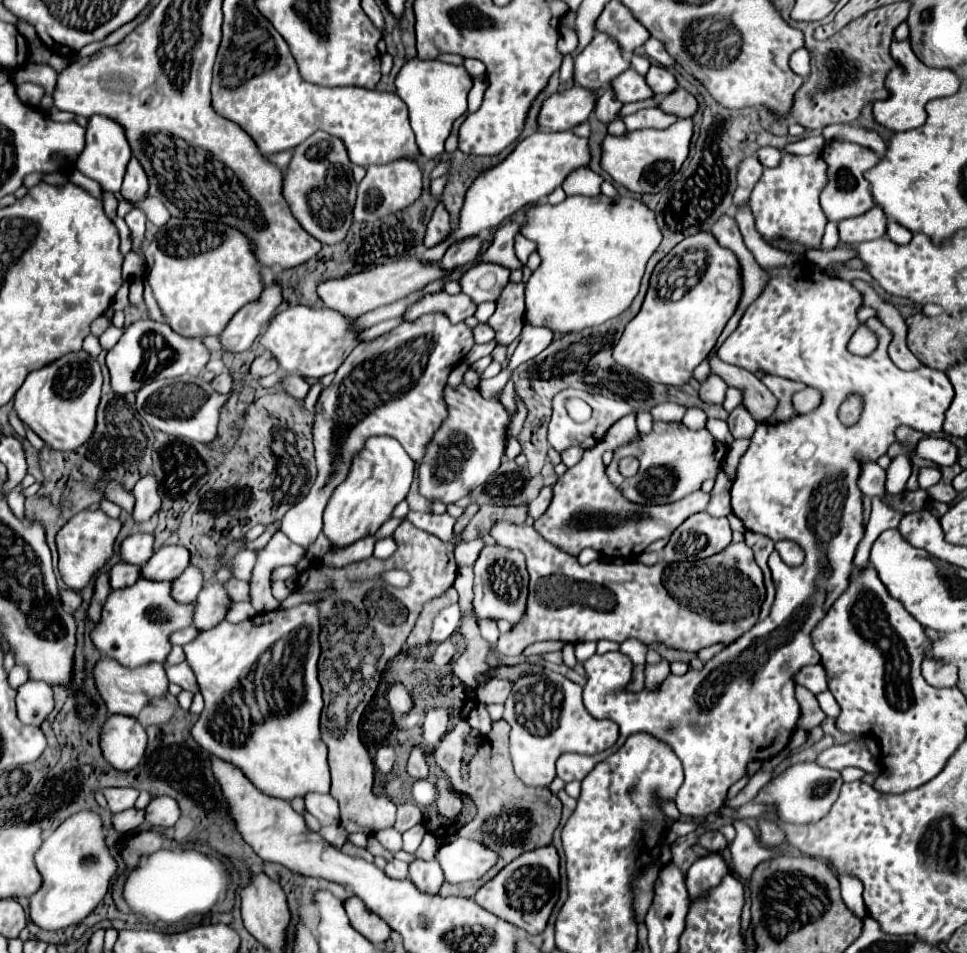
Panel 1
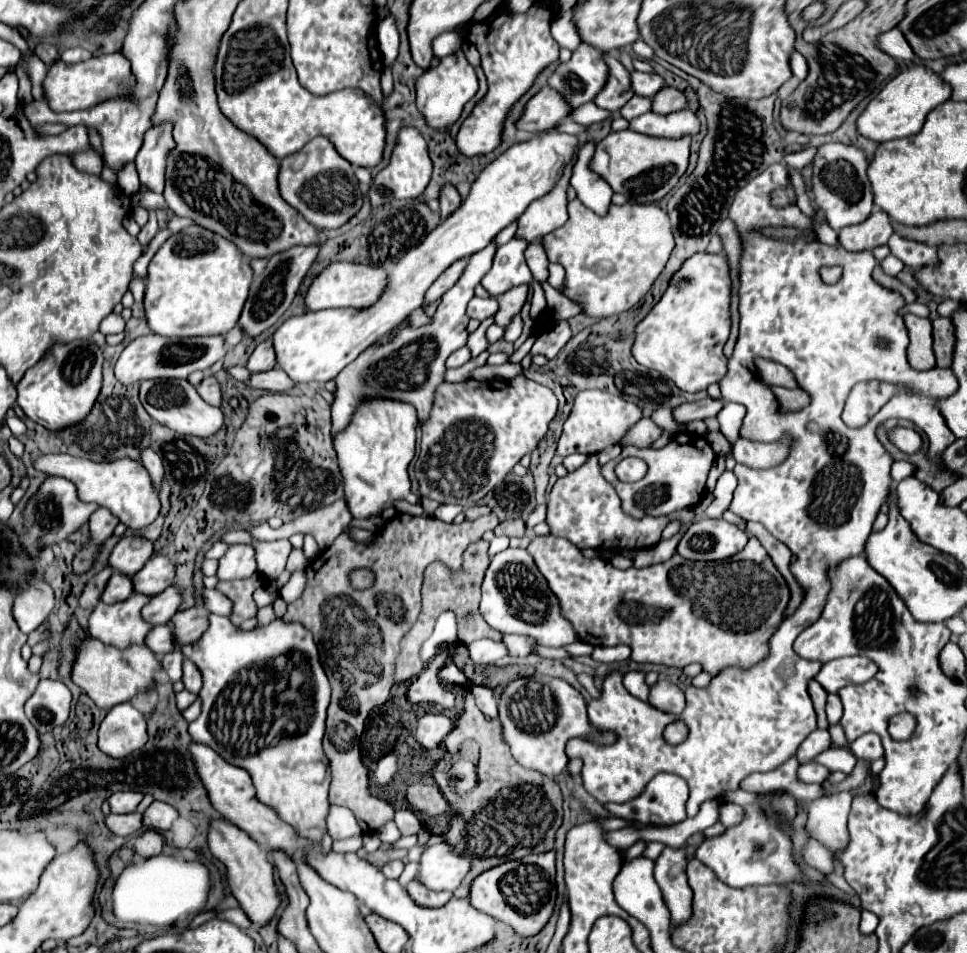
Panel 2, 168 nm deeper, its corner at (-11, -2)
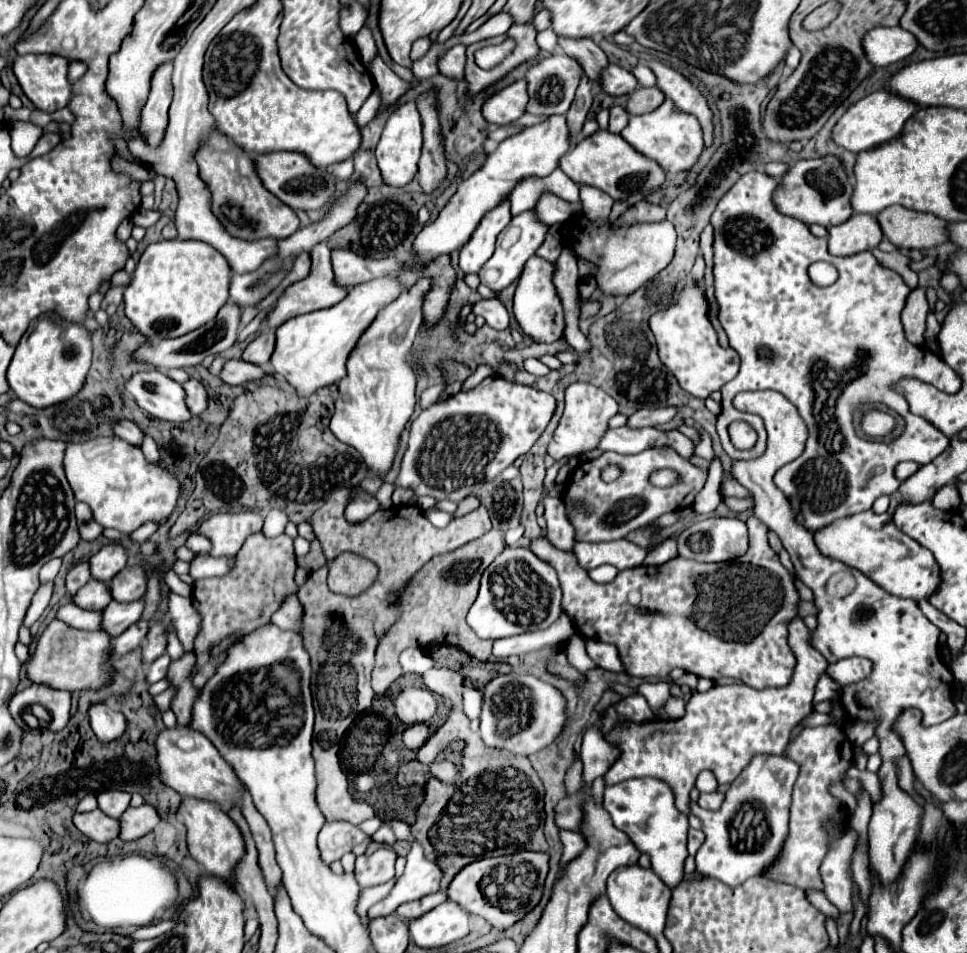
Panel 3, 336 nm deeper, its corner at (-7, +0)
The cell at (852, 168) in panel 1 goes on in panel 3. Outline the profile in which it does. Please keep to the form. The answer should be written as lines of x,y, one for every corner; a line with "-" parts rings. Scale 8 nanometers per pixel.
836,157
796,161
780,181
778,193
774,195
774,203
778,205
778,211
804,221
806,225
818,223
824,227
834,227
850,219
854,215
854,209
852,209
854,177
842,171
840,165
842,165
840,159

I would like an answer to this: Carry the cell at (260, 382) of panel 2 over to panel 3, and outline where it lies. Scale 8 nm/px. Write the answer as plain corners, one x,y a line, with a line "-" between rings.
226,361
222,373
220,373
220,379
226,381
228,385
242,385
242,383
250,383
250,381
258,381
262,377
266,377
268,373
258,367
258,365
252,365
252,363
246,363
246,361

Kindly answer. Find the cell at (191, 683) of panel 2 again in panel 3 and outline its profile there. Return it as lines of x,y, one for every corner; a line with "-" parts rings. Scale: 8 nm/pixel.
168,633
168,647
166,647
166,653
172,657
172,661
178,661
184,657
184,649
182,649
182,643
178,641
176,633

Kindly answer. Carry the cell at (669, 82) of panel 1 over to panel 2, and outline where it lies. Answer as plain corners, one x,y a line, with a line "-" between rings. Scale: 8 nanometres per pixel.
640,71
630,73
630,83
632,83
634,95
642,95
642,97
656,95
664,87
664,79
660,75
656,75
656,73
640,73

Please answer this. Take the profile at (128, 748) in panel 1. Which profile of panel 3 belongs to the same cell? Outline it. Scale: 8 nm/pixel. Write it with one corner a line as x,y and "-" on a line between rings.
106,703
92,705
88,713
90,713
90,725
92,725
96,737
104,743
116,741
128,729
128,721
126,721
124,713
110,709

